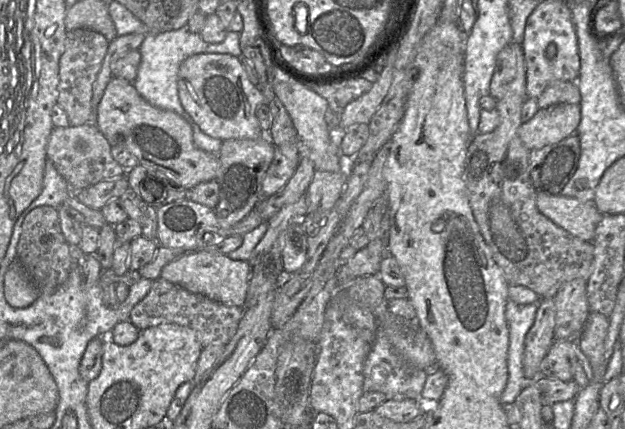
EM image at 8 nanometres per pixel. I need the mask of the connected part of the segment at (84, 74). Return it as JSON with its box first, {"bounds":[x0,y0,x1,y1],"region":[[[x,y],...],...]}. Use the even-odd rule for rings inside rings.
{"bounds":[57,29,109,126],"region":[[[74,29],[66,33],[64,51],[58,63],[57,105],[66,113],[70,126],[81,126],[92,120],[93,83],[101,68],[109,42],[91,29]]]}

